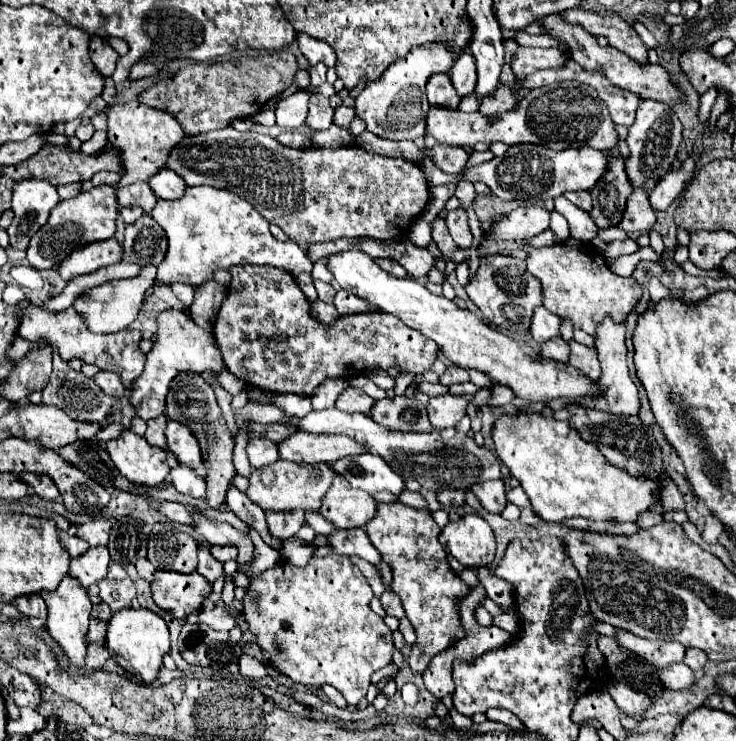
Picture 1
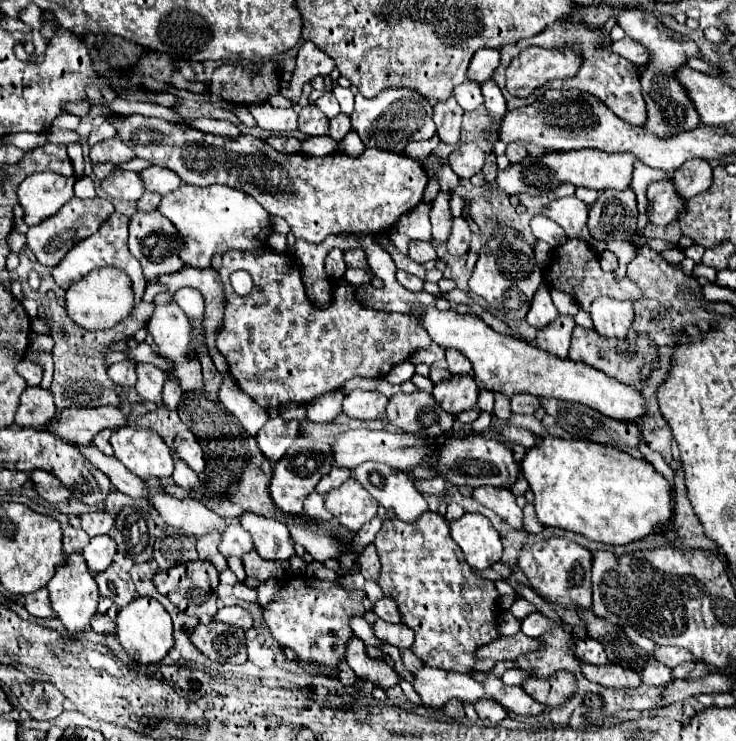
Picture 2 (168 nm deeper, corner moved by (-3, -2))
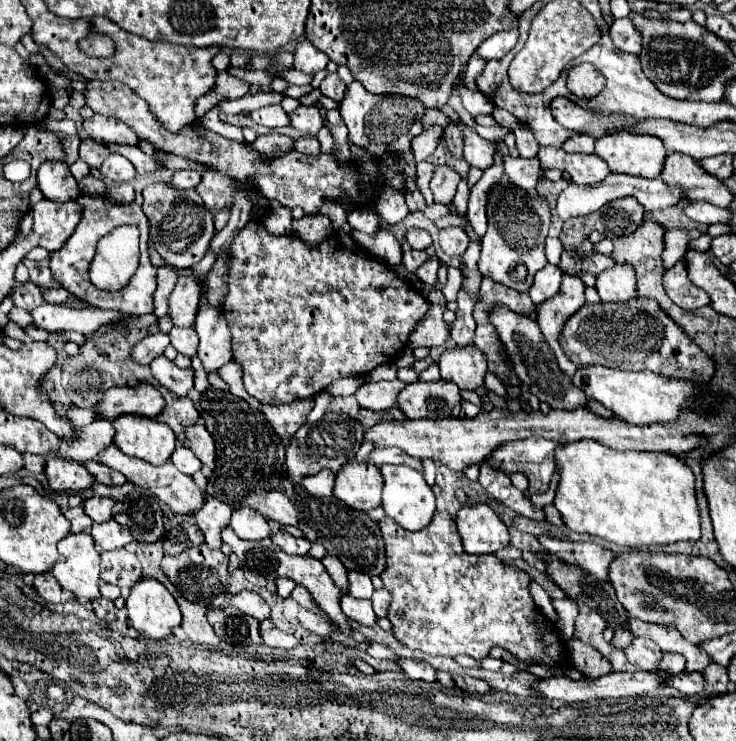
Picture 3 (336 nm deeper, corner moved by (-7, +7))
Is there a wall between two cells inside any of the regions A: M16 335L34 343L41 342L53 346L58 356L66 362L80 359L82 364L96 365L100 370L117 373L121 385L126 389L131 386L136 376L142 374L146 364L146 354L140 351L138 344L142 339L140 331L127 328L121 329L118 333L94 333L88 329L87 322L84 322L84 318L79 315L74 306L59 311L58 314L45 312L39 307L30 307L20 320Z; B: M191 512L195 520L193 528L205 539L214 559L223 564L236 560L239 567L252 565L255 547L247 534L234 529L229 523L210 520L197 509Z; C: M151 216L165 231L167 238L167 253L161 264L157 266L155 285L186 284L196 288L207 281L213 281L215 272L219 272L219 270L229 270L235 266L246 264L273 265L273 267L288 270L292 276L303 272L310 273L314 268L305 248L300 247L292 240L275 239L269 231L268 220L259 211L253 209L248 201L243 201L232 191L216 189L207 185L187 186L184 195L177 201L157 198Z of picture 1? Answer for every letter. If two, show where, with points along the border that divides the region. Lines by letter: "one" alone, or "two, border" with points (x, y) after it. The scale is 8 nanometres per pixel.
A: one
B: two, border (209, 546), (213, 544), (231, 545), (236, 550), (235, 559)
C: one

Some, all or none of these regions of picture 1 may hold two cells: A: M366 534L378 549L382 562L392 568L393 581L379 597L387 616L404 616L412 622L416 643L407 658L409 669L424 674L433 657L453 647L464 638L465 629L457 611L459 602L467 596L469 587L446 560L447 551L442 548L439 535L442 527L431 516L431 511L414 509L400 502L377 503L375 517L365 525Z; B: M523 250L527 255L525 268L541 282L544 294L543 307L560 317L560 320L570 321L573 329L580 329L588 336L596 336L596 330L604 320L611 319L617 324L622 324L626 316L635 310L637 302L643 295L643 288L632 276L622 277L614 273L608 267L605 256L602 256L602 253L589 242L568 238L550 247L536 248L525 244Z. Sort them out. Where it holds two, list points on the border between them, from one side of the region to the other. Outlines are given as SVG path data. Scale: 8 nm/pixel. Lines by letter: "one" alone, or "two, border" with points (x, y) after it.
A: two, border (391, 588), (399, 598), (405, 615)
B: one

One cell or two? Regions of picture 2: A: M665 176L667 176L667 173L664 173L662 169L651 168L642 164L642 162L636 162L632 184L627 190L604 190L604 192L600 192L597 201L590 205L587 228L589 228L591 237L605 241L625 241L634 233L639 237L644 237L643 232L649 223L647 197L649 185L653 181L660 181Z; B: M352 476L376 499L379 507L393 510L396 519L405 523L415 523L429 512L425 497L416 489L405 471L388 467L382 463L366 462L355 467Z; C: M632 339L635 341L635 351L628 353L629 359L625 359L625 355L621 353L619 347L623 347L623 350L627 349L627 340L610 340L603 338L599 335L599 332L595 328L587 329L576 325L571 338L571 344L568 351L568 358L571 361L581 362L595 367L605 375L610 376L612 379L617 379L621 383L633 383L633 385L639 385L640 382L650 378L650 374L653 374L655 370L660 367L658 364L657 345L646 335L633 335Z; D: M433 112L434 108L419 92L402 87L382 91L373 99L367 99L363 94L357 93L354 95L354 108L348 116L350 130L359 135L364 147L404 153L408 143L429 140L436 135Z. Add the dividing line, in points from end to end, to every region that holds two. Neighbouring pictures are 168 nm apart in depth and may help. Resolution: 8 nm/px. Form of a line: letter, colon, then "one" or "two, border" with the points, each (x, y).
A: two, border (630, 185), (637, 207), (635, 232)
B: one
C: one
D: one

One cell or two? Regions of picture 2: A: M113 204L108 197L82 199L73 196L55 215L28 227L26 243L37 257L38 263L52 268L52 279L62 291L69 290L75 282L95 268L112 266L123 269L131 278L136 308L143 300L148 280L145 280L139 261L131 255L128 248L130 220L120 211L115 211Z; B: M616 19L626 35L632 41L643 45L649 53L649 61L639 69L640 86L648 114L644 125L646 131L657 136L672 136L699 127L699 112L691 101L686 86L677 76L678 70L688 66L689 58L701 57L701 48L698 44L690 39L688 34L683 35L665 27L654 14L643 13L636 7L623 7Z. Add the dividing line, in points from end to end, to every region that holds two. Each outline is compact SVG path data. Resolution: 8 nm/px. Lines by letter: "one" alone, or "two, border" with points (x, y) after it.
A: two, border (114, 210), (94, 232), (79, 240), (52, 268)
B: one

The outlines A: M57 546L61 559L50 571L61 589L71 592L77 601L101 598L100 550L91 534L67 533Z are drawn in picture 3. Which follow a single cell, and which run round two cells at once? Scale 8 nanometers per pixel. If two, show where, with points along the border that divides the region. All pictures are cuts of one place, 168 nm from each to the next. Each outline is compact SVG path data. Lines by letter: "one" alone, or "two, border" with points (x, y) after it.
A: one

